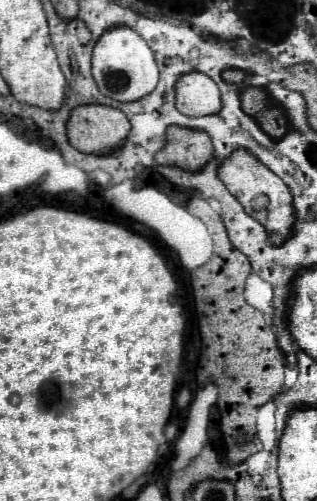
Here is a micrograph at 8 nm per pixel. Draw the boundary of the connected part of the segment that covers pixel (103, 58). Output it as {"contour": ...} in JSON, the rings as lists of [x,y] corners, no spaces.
{"contour":[[[120,25],[106,29],[96,41],[92,51],[92,77],[102,95],[116,101],[136,101],[154,91],[158,83],[158,65],[150,45],[134,29]]]}

